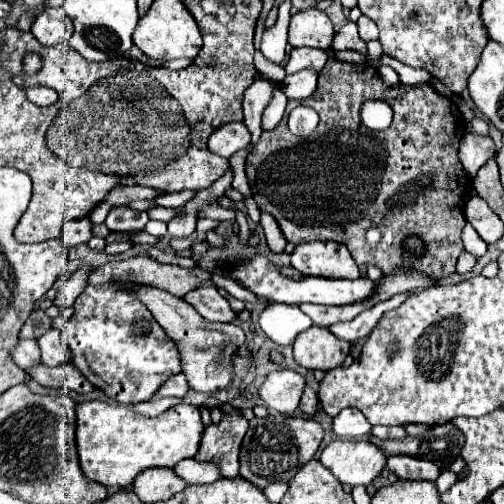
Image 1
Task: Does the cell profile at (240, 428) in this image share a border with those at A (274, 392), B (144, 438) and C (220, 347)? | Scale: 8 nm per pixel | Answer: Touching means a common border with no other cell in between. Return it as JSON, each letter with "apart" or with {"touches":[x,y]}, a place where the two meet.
{"A":"apart","B":{"touches":[200,443]},"C":"apart"}

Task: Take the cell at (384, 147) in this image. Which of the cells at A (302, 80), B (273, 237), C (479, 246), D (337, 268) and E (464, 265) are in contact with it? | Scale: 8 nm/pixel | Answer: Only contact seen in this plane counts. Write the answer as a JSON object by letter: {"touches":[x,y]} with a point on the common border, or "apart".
{"A":{"touches":[312,93]},"B":{"touches":[277,223]},"C":{"touches":[461,236]},"D":{"touches":[336,242]},"E":{"touches":[456,260]}}

